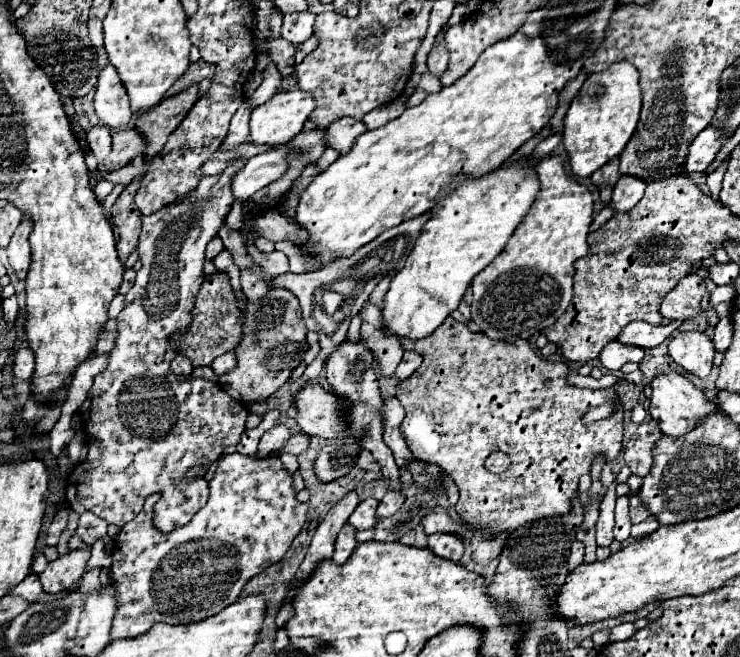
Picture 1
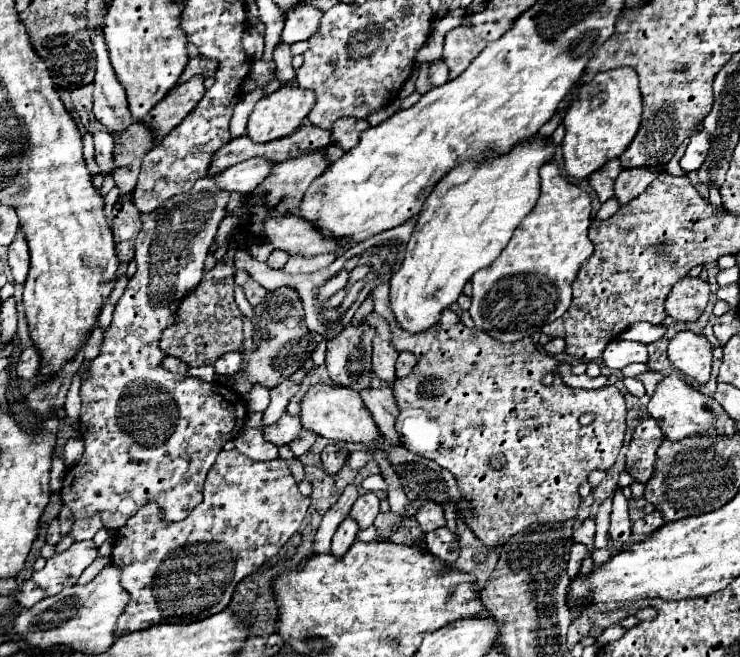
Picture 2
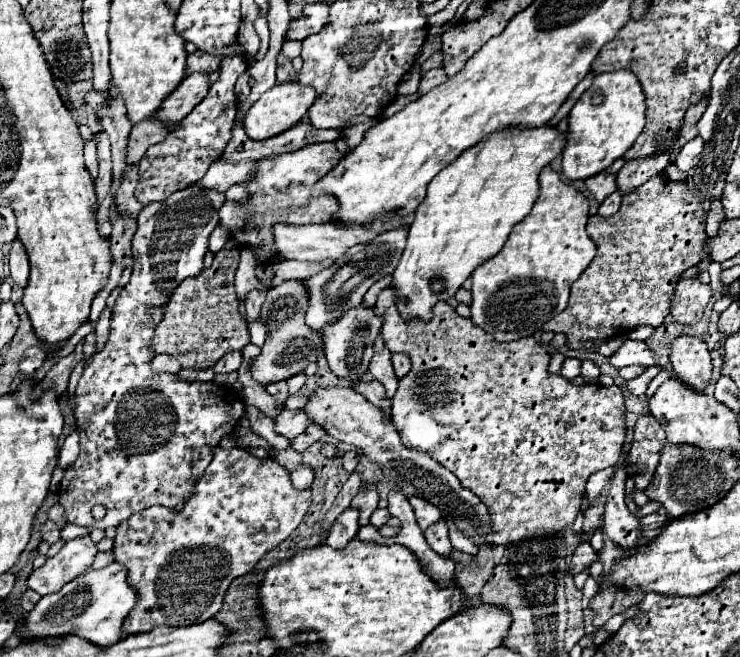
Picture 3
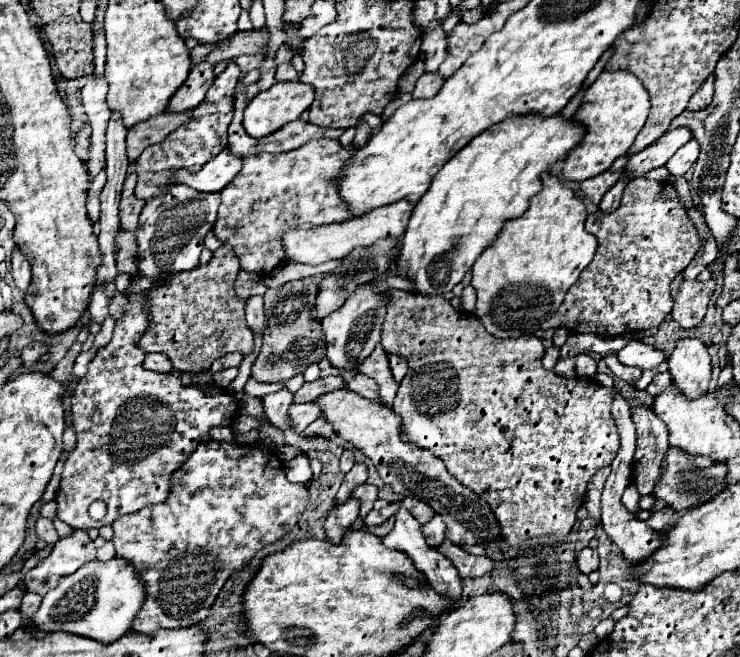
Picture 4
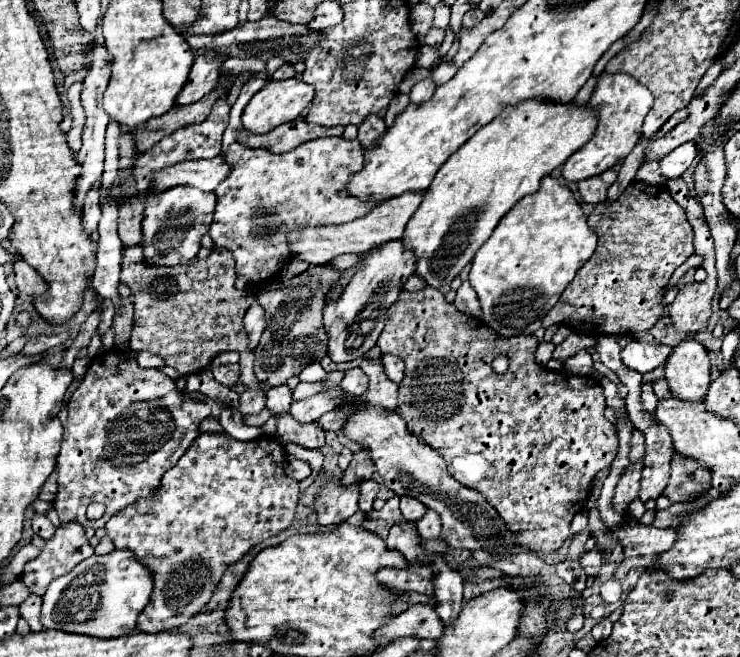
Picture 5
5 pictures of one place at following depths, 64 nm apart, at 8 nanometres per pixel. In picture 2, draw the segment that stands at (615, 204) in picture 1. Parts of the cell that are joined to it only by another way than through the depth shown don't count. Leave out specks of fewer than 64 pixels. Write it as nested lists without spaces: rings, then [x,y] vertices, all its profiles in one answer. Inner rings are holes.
[[[624,168],[620,176],[616,178],[614,196],[620,204],[628,204],[632,198],[636,198],[640,192],[646,190],[646,186],[658,176],[658,170],[652,168]]]

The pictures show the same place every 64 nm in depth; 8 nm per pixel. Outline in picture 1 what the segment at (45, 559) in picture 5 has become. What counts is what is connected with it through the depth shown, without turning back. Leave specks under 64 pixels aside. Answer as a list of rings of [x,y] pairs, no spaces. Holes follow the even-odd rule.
[[[82,544],[80,548],[48,562],[48,568],[42,574],[38,574],[44,592],[58,594],[76,584],[86,570],[86,564],[90,560],[90,550],[92,550],[90,544]]]

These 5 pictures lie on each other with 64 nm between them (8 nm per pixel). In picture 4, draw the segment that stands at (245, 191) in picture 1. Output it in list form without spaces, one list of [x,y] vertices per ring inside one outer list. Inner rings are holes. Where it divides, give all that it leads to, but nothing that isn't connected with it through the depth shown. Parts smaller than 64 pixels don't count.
[[[228,146],[224,152],[214,156],[200,172],[176,172],[176,182],[186,184],[190,188],[198,188],[200,192],[220,192],[236,174],[240,172],[240,160],[232,156]]]

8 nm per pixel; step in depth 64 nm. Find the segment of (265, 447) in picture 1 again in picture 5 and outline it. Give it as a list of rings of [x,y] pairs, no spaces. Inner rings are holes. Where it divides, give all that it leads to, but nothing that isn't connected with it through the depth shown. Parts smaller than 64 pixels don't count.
[[[334,386],[334,388],[324,388],[322,392],[314,394],[314,396],[294,400],[292,406],[290,406],[290,414],[298,422],[318,420],[322,414],[336,408],[336,400],[340,400],[340,392],[344,392],[344,390],[340,386]]]

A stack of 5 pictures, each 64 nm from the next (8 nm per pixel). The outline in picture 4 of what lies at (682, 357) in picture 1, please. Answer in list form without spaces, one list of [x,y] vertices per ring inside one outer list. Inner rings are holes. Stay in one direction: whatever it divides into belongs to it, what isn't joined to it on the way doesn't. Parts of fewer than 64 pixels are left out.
[[[684,338],[676,344],[668,358],[668,372],[672,384],[688,398],[700,398],[710,384],[710,354],[698,338]]]

